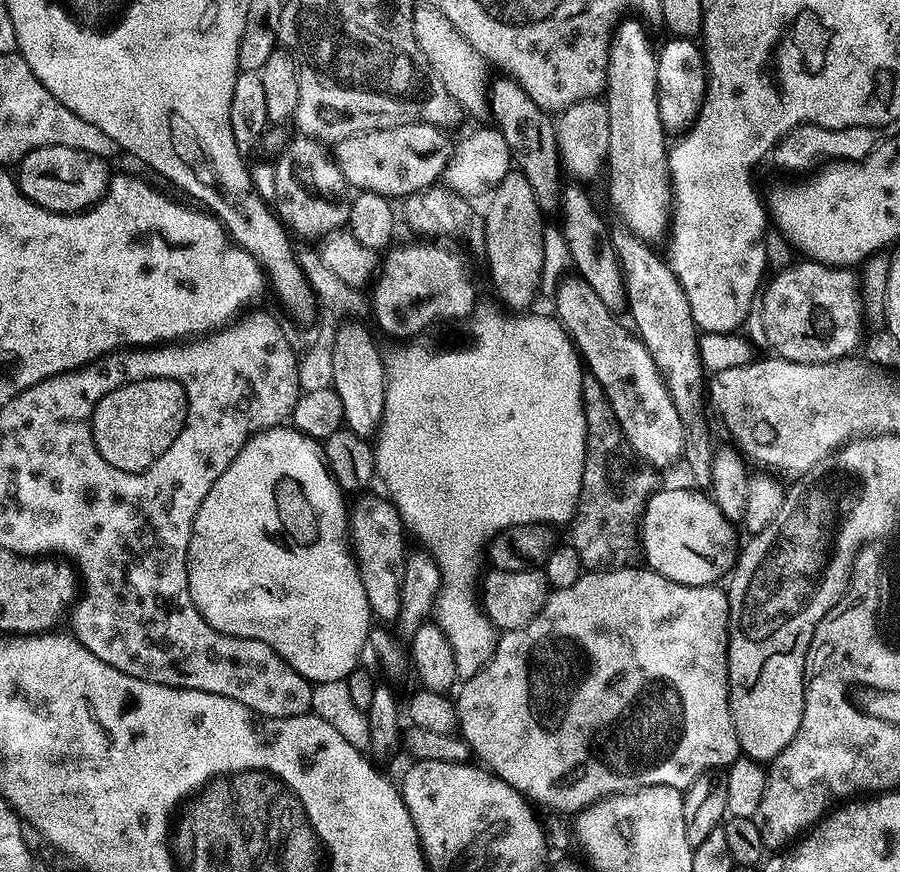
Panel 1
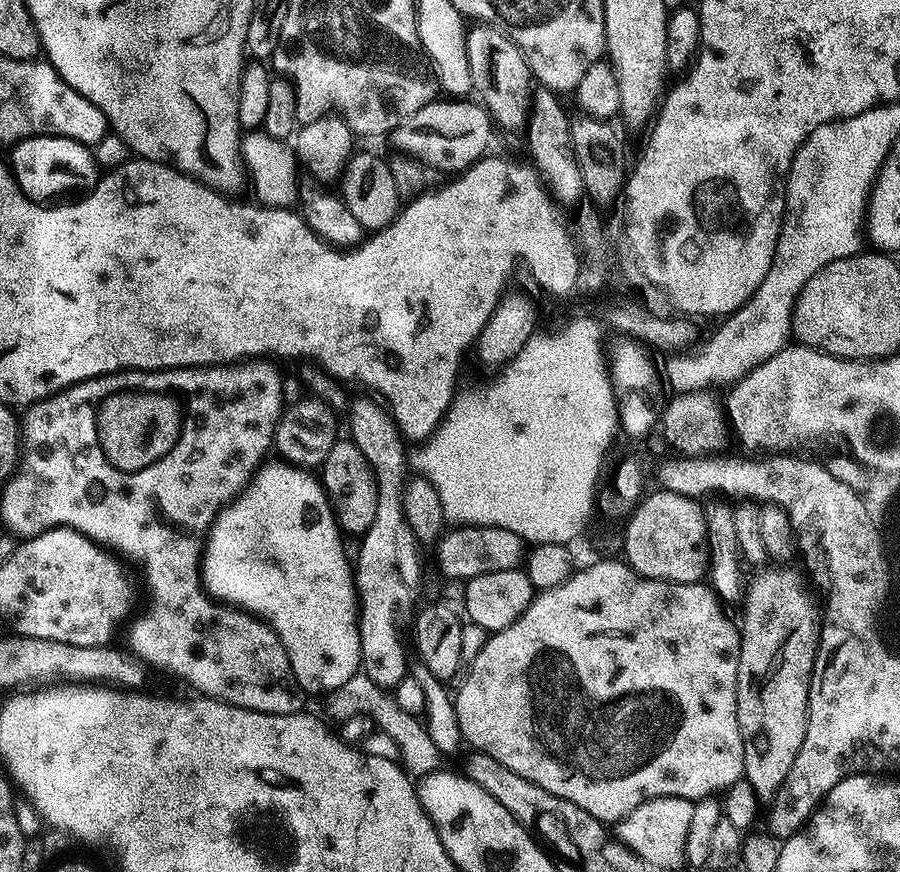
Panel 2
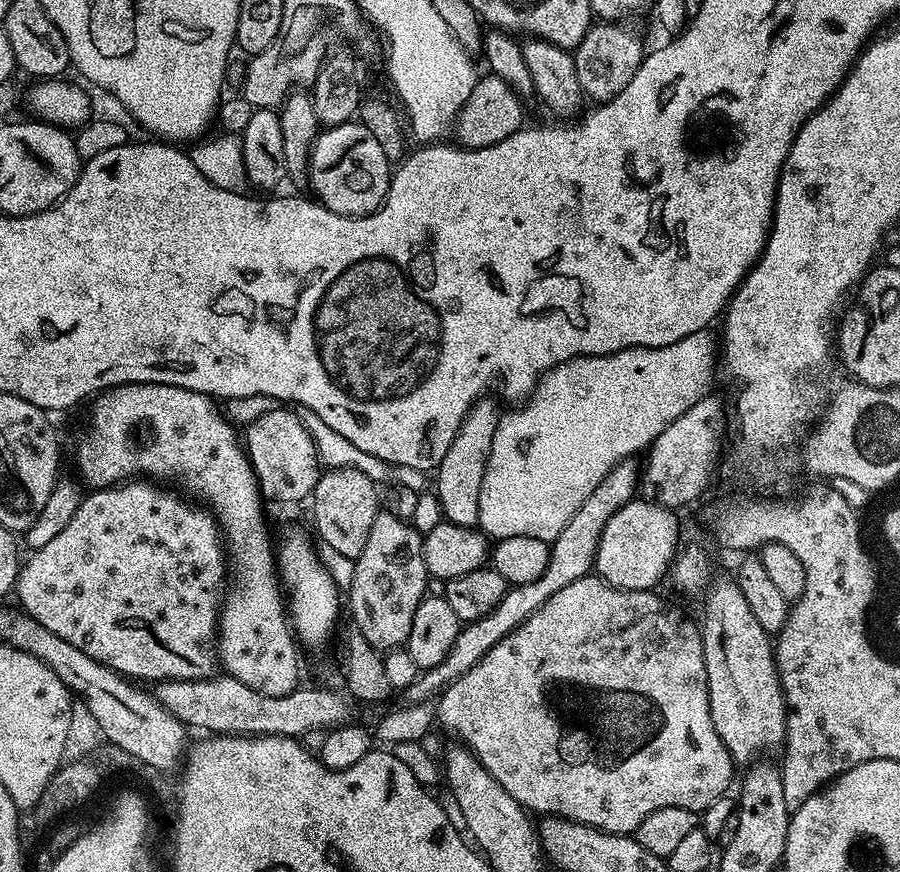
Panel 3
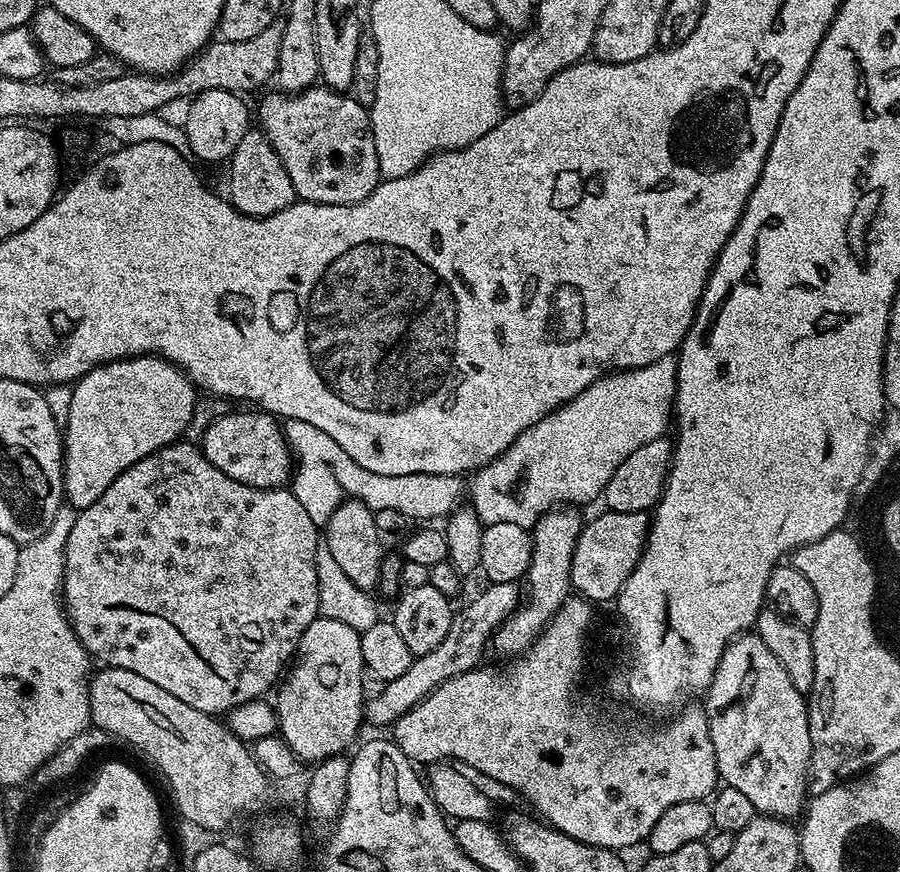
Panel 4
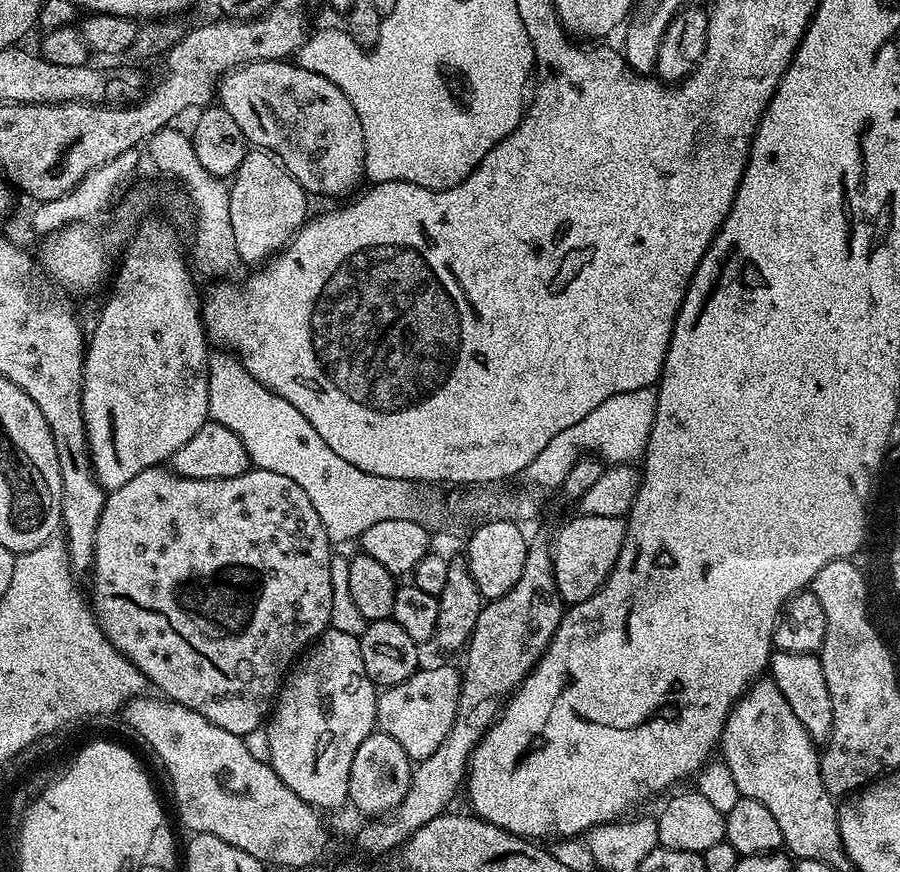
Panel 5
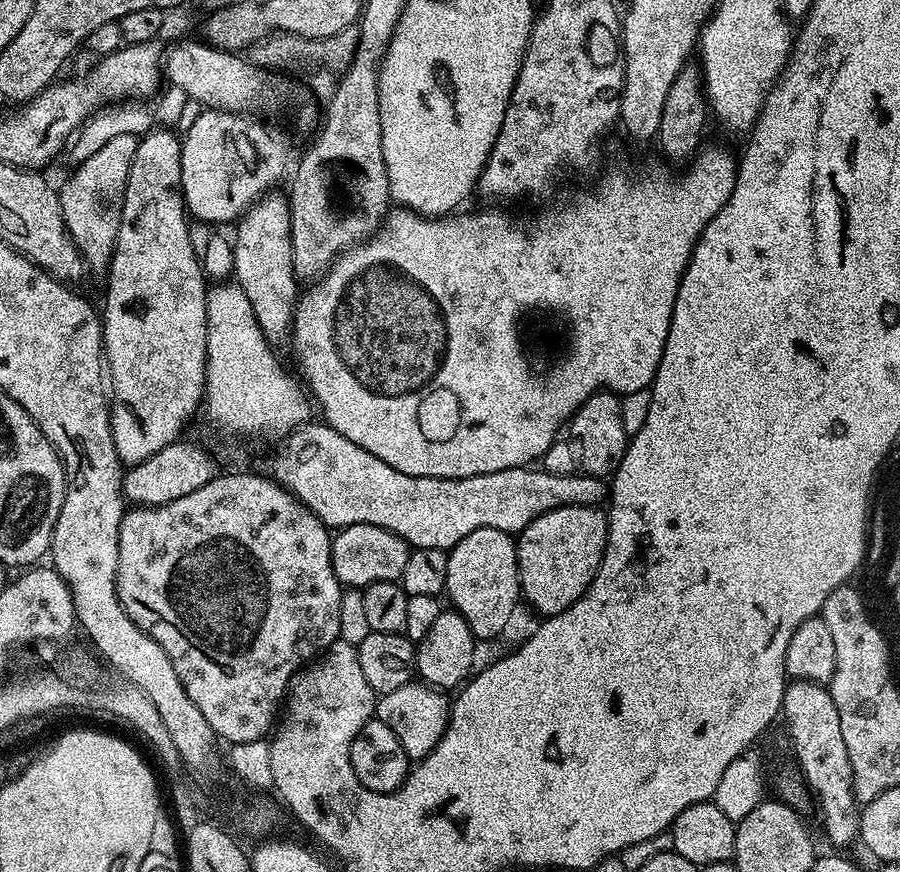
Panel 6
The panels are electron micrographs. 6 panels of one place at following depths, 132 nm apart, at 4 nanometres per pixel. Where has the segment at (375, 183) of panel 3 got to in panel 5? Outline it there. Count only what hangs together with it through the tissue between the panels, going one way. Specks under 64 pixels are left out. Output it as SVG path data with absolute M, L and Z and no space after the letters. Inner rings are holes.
M259 60L245 64L220 81L218 104L226 110L226 114L230 114L230 118L234 118L234 126L242 130L249 145L271 152L313 197L340 196L350 191L359 180L365 179L362 122L358 122L358 114L354 106L350 106L350 98L346 98L334 82L322 78L322 74L310 74L310 70L288 60Z

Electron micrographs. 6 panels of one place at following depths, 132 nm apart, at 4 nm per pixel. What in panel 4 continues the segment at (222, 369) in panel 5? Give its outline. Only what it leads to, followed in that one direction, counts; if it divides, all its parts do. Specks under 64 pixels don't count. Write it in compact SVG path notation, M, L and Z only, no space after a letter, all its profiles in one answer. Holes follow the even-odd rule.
M290 420L290 421L287 421L287 423L285 423L283 425L283 430L284 430L284 436L288 440L288 447L292 449L292 454L294 457L294 471L290 477L290 490L297 497L304 500L304 499L308 498L308 496L307 496L308 483L311 482L312 476L316 480L321 480L321 482L324 483L324 509L322 510L322 512L325 517L332 514L334 512L334 510L336 509L336 507L338 507L340 505L341 500L345 499L345 498L360 500L360 501L362 501L362 503L364 503L364 505L366 505L366 507L368 509L371 510L371 512L375 512L377 514L383 514L383 512L400 512L400 511L402 511L406 506L406 499L418 500L422 497L424 497L424 498L432 498L432 497L440 498L442 496L448 495L450 492L449 484L451 484L451 483L442 474L394 474L393 476L385 476L385 477L383 477L383 480L382 480L382 477L379 476L378 474L374 474L370 470L362 470L362 466L358 466L358 462L354 462L354 458L350 458L350 454L346 454L342 450L342 446L338 446L338 442L334 442L334 438L330 438L330 434L326 434L326 430L318 430L318 426L310 426L310 422L302 422L301 420ZM381 480L382 480L382 484L384 484L384 496L380 496L380 492L378 489L372 488L375 486L375 484L380 484Z

